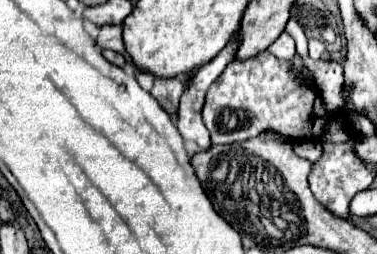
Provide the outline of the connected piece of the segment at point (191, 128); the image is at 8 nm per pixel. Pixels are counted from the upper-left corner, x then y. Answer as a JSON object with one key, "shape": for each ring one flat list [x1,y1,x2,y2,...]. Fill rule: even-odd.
{"shape":[[232,39,210,63,206,63,206,67,200,67,188,81,182,97,180,97,180,107,178,107,178,131,184,139,192,139,198,143,200,149,208,149,210,147,210,135,206,131,206,125,202,123,200,117,200,109,204,103,204,95,208,91,208,87,212,85,212,81,224,71,224,67,234,61,234,53,236,53,238,41]]}

